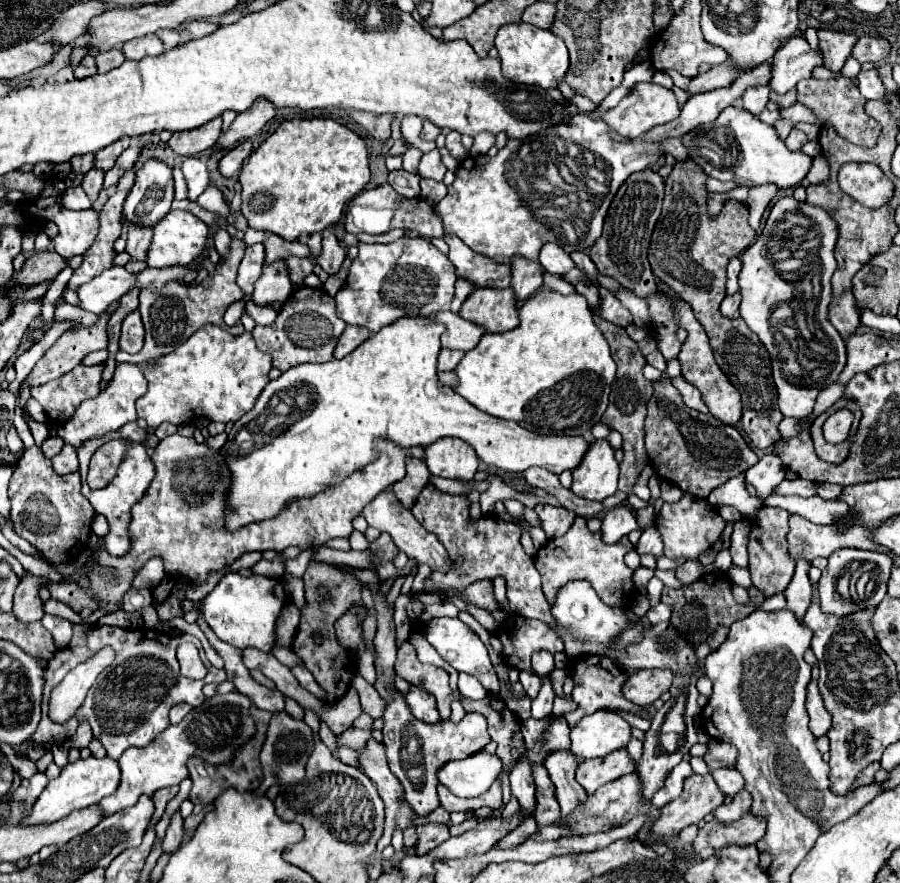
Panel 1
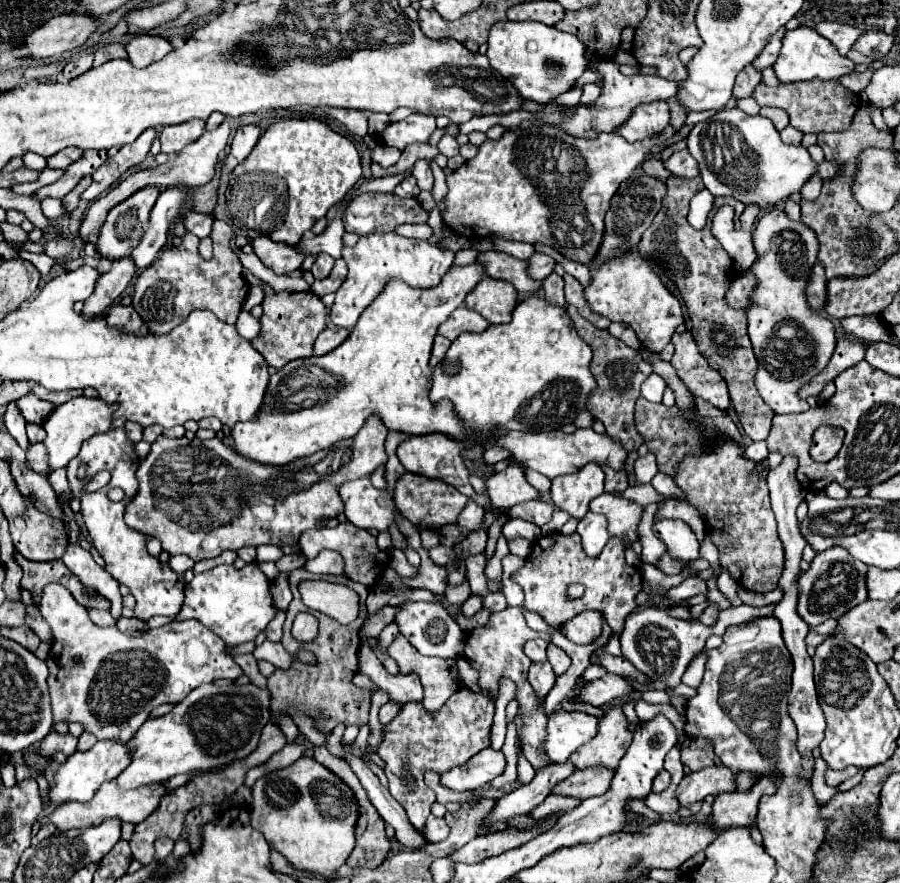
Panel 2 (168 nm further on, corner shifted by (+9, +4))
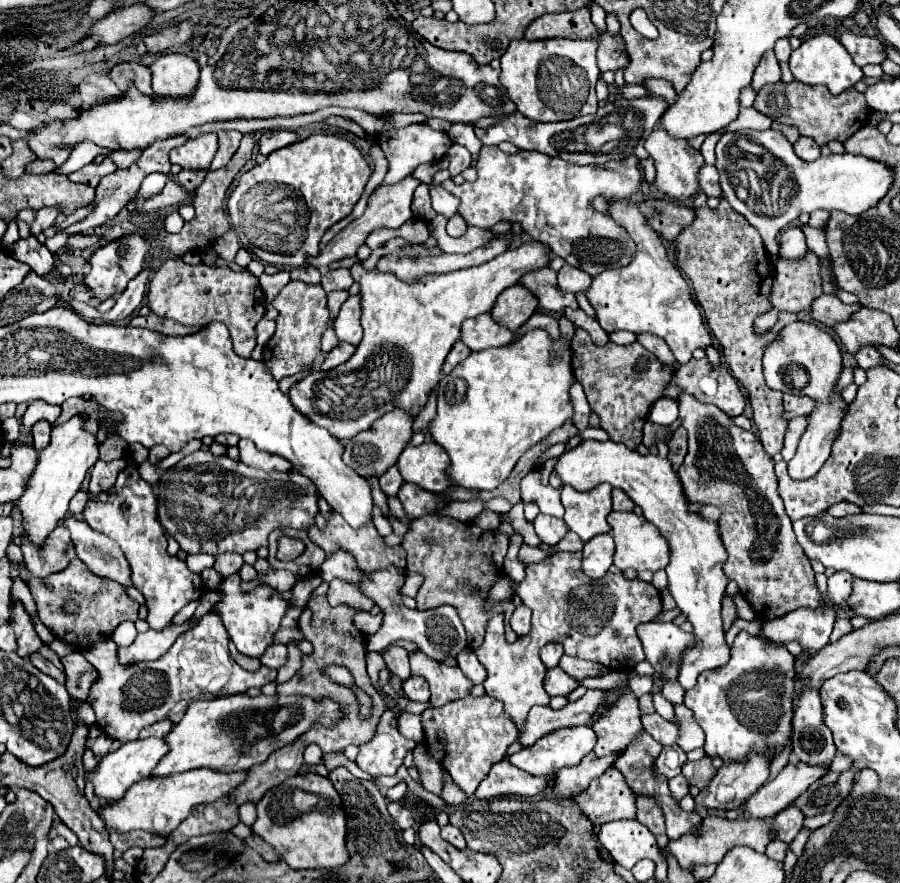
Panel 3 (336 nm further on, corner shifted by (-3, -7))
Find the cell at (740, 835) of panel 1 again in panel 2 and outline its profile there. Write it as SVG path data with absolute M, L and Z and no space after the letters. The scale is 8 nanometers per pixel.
M773 775L757 779L749 791L719 793L713 803L713 829L751 827L757 817L757 805L763 795L777 791L777 779Z

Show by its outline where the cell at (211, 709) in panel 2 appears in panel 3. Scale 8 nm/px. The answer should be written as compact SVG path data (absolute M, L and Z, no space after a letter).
M235 694L217 700L197 700L189 704L189 712L165 736L169 752L157 764L151 776L171 776L195 768L209 768L217 772L249 770L267 760L271 752L293 742L307 732L315 722L333 724L341 716L339 704L333 700L315 702L301 696L247 696Z

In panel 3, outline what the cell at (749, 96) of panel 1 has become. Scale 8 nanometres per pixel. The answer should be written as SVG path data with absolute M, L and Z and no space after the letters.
M769 50L769 52L763 54L761 62L757 64L755 74L753 74L753 84L751 84L751 86L753 86L755 92L759 92L765 84L775 84L775 82L779 82L779 80L781 80L779 62L777 62L773 50Z

